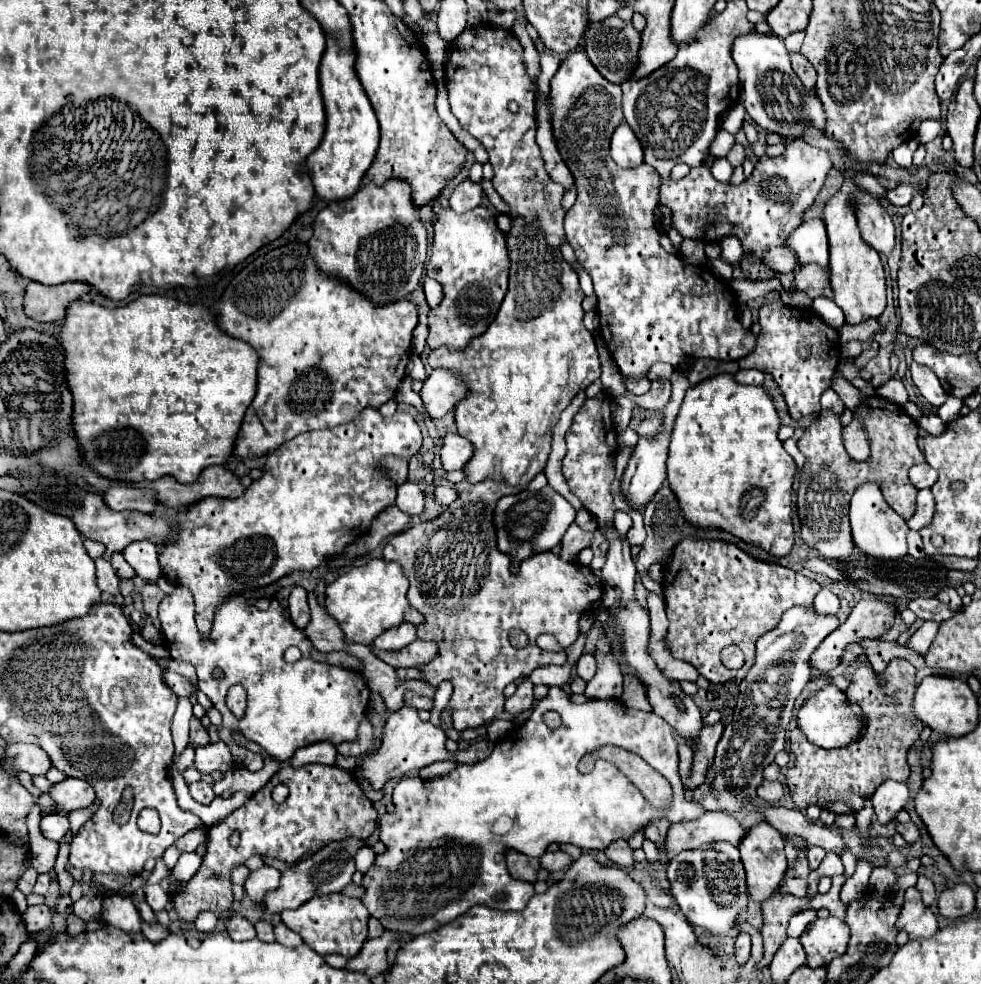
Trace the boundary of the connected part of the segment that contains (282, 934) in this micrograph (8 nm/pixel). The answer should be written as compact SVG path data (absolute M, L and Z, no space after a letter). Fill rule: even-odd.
M277 924L277 926L275 926L275 938L277 938L277 942L281 942L283 946L291 946L291 948L303 944L303 940L301 940L293 930L289 930L285 924Z

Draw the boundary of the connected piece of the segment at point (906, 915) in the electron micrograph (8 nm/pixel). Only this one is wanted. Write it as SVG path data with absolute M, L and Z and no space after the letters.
M915 888L905 892L905 904L899 914L897 928L905 930L909 938L931 938L939 930L937 916L921 902L921 894Z

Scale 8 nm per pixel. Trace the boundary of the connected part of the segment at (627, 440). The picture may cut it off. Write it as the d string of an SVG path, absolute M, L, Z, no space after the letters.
M633 428L625 429L625 432L620 432L617 435L617 444L619 444L619 448L623 448L623 446L635 446L637 444L637 430L633 430Z

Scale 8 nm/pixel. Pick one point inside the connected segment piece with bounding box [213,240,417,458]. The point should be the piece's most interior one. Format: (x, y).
(326, 351)

